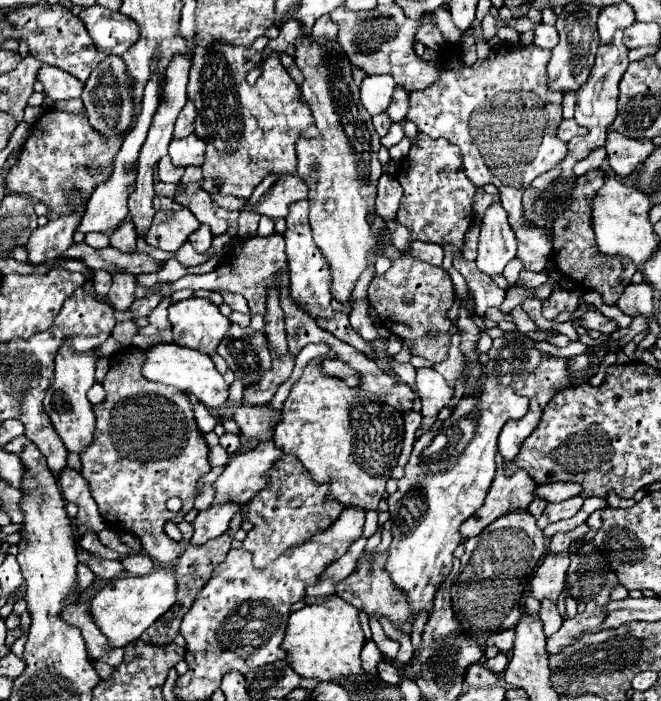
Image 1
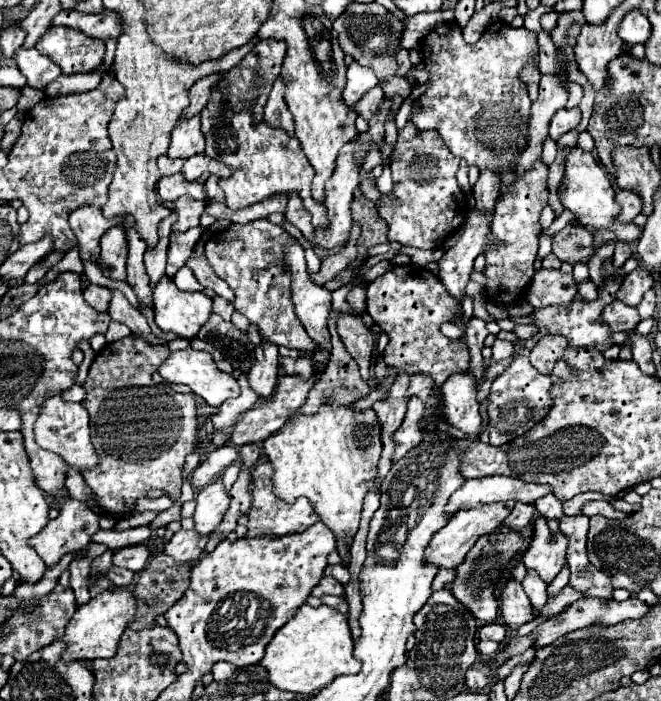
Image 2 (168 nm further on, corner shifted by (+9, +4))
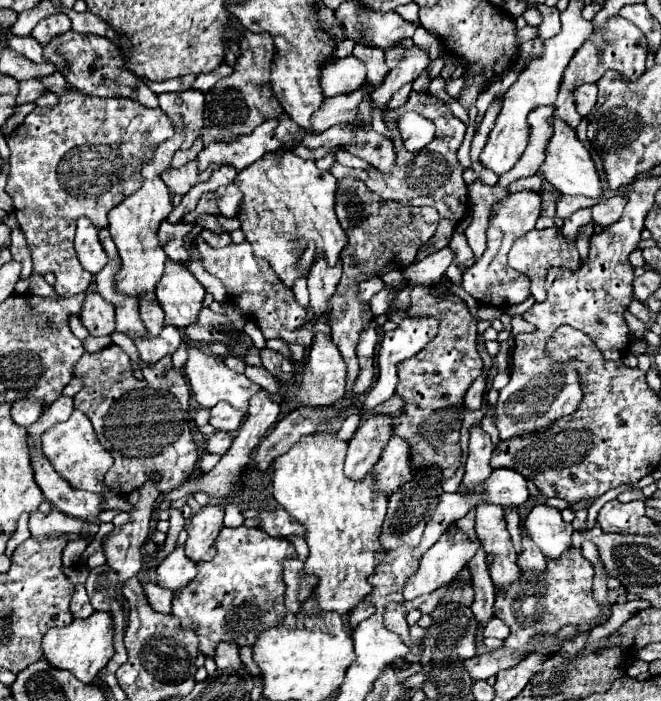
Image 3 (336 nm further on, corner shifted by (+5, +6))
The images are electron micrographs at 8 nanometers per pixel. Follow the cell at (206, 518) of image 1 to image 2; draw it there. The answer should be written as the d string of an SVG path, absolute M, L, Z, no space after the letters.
M180 530L172 536L170 542L164 544L164 554L172 556L176 564L186 564L190 560L200 558L206 542L208 542L208 536L200 540L200 536L196 536L196 530Z

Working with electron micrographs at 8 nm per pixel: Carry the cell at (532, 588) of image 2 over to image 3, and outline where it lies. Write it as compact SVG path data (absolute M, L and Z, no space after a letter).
M522 528L522 536L524 536L524 542L522 542L522 554L520 554L520 558L518 558L518 566L520 566L522 570L540 570L540 572L544 572L546 560L544 560L544 556L540 554L538 546L528 540L524 528Z

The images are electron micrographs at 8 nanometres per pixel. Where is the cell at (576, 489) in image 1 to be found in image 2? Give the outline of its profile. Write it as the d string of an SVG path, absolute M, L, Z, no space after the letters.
M486 476L486 478L476 478L476 480L466 480L448 500L444 514L454 516L460 510L468 508L478 508L484 504L494 504L494 502L524 502L532 504L538 498L550 494L550 488L546 484L528 484L518 478L508 478L508 476Z

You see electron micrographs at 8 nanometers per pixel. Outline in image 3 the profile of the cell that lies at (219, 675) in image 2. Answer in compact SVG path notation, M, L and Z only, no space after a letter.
M222 642L222 644L216 648L214 660L216 660L218 670L226 670L226 668L238 670L238 668L242 666L240 656L238 656L238 648L236 648L234 644L226 644L226 642Z

